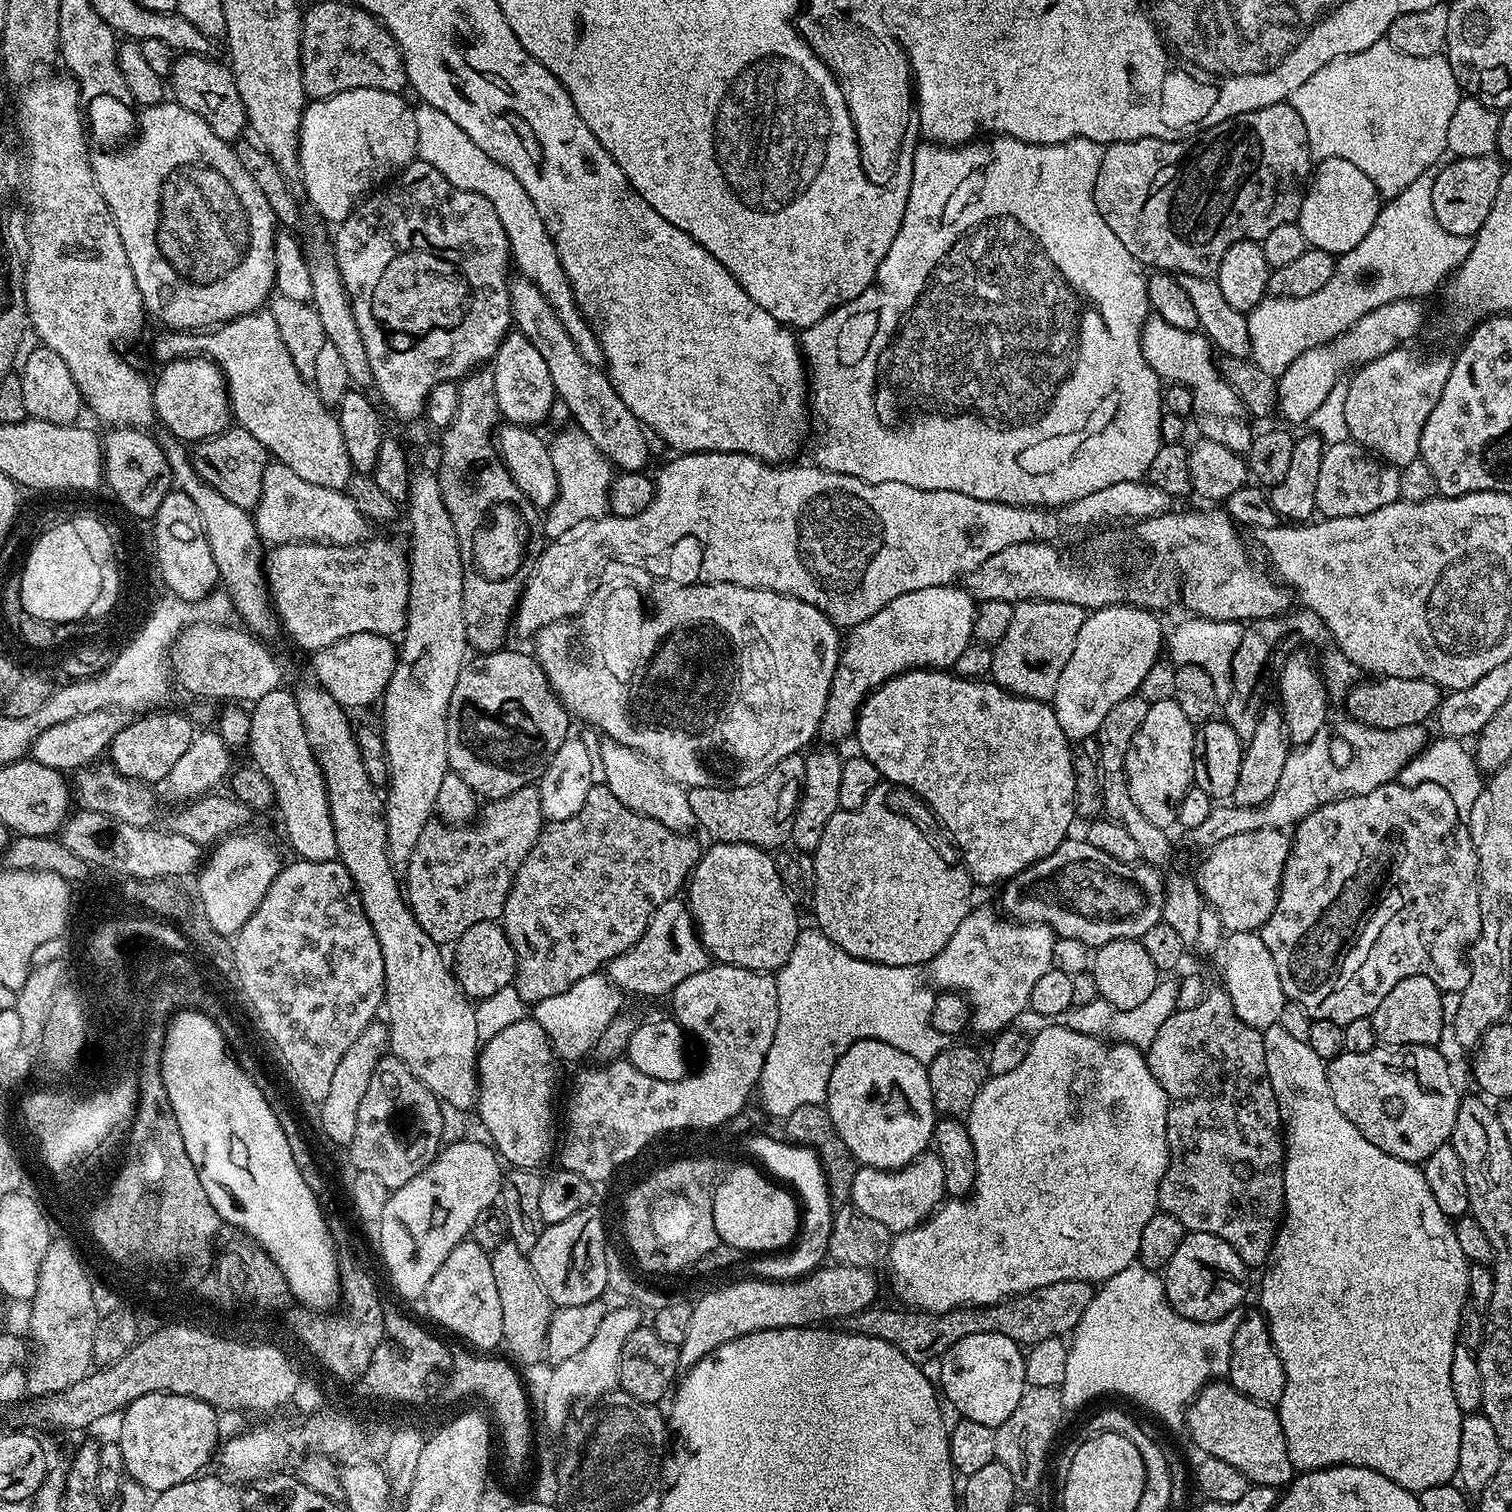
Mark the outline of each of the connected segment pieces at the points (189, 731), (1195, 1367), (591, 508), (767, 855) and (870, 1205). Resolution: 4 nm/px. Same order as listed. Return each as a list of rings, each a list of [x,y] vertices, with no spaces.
[[[151,712],[137,715],[140,716],[137,720],[136,717],[129,719],[127,726],[118,730],[118,734],[114,734],[107,755],[112,756],[110,764],[116,768],[118,774],[122,774],[128,779],[141,781],[149,786],[156,786],[166,778],[166,774],[170,774],[170,769],[177,764],[178,758],[182,758],[182,754],[186,754],[186,750],[190,750],[194,727],[192,728],[191,722],[180,712]]]
[[[1139,1262],[1126,1266],[1126,1270],[1118,1270],[1118,1274],[1095,1289],[1090,1306],[1086,1306],[1082,1318],[1070,1333],[1066,1378],[1058,1389],[1060,1401],[1065,1409],[1072,1410],[1103,1392],[1117,1392],[1120,1396],[1129,1396],[1146,1411],[1153,1412],[1162,1423],[1172,1428],[1181,1427],[1188,1405],[1201,1388],[1227,1373],[1231,1339],[1241,1317],[1241,1313],[1235,1311],[1214,1322],[1182,1318],[1164,1299],[1164,1281],[1153,1269],[1144,1268]]]
[[[560,432],[556,437],[551,437],[550,458],[554,458],[554,474],[558,474],[558,498],[546,509],[546,515],[543,517],[545,537],[551,538],[570,530],[570,526],[574,526],[574,522],[582,522],[583,520],[603,516],[608,508],[606,476],[604,480],[604,468],[606,469],[604,455],[590,443],[579,443],[572,444],[572,436],[568,432]]]
[[[713,843],[711,847],[703,849],[686,885],[686,903],[705,953],[712,956],[713,961],[742,966],[755,972],[772,974],[783,969],[786,958],[790,958],[790,950],[794,950],[794,942],[802,931],[802,923],[796,917],[796,908],[784,889],[780,868],[772,861],[773,853],[749,844]]]
[[[927,1152],[912,1160],[906,1167],[896,1169],[895,1172],[882,1172],[880,1168],[866,1166],[857,1167],[854,1181],[851,1182],[851,1205],[868,1218],[873,1218],[886,1226],[889,1232],[899,1234],[914,1229],[932,1215],[943,1203],[946,1196],[943,1181],[942,1162],[934,1152]]]

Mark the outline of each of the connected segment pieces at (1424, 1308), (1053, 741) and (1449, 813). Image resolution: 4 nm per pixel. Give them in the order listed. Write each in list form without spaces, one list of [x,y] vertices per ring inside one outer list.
[[[1280,1038],[1277,1044],[1272,1044],[1272,1042],[1265,1043],[1264,1053],[1266,1054],[1268,1084],[1272,1088],[1276,1105],[1280,1111],[1280,1123],[1284,1137],[1284,1211],[1280,1227],[1276,1230],[1276,1239],[1272,1242],[1268,1262],[1262,1268],[1264,1277],[1260,1280],[1260,1305],[1258,1305],[1258,1308],[1268,1323],[1268,1332],[1272,1339],[1272,1344],[1281,1358],[1282,1366],[1285,1368],[1285,1389],[1282,1390],[1281,1400],[1278,1403],[1278,1415],[1280,1417],[1280,1425],[1284,1431],[1284,1437],[1286,1438],[1290,1462],[1293,1469],[1300,1472],[1313,1472],[1316,1468],[1329,1468],[1335,1464],[1362,1466],[1363,1468],[1374,1470],[1386,1478],[1390,1478],[1394,1482],[1398,1482],[1398,1486],[1408,1488],[1417,1494],[1430,1486],[1442,1486],[1449,1483],[1455,1477],[1456,1467],[1458,1466],[1458,1438],[1462,1438],[1464,1416],[1460,1411],[1458,1402],[1454,1402],[1454,1390],[1450,1390],[1450,1362],[1454,1358],[1454,1350],[1458,1347],[1458,1333],[1462,1327],[1462,1313],[1466,1307],[1466,1301],[1469,1299],[1468,1265],[1470,1261],[1462,1254],[1462,1246],[1458,1246],[1458,1238],[1456,1237],[1453,1221],[1449,1217],[1444,1216],[1442,1210],[1438,1210],[1438,1202],[1434,1202],[1434,1194],[1430,1194],[1430,1186],[1426,1186],[1426,1178],[1423,1171],[1415,1164],[1399,1160],[1382,1150],[1378,1150],[1378,1146],[1374,1146],[1374,1142],[1370,1142],[1365,1138],[1358,1130],[1358,1126],[1354,1126],[1354,1122],[1350,1122],[1350,1118],[1346,1118],[1342,1114],[1342,1110],[1338,1110],[1338,1106],[1334,1106],[1334,1098],[1330,1098],[1326,1062],[1318,1054],[1314,1054],[1314,1050],[1310,1050],[1308,1041]]]
[[[915,668],[912,672],[903,672],[890,678],[882,686],[878,686],[864,699],[860,713],[856,715],[854,741],[859,755],[866,757],[881,774],[885,781],[901,784],[904,788],[913,788],[926,803],[932,807],[932,812],[944,823],[946,831],[952,835],[956,848],[960,851],[963,867],[977,885],[997,884],[1005,882],[1026,870],[1034,862],[1054,854],[1063,840],[1069,839],[1072,820],[1077,819],[1074,806],[1074,770],[1072,769],[1072,753],[1070,741],[1066,734],[1062,734],[1062,726],[1058,726],[1056,711],[1051,703],[1042,700],[1031,700],[1015,696],[1013,692],[998,687],[991,679],[967,680],[948,670],[934,668]]]
[[[1393,782],[1391,784],[1378,786],[1378,790],[1370,790],[1370,794],[1343,796],[1340,800],[1318,806],[1318,810],[1306,814],[1306,818],[1302,818],[1299,824],[1295,825],[1294,831],[1290,836],[1291,848],[1286,858],[1284,873],[1281,875],[1280,893],[1278,894],[1276,909],[1273,910],[1270,918],[1259,931],[1262,942],[1266,942],[1266,950],[1270,952],[1270,958],[1274,962],[1274,970],[1278,970],[1280,992],[1282,996],[1285,996],[1283,998],[1285,1001],[1302,1006],[1302,1010],[1306,1010],[1306,1014],[1312,1020],[1329,1020],[1330,1022],[1343,1026],[1363,1016],[1371,1017],[1372,1012],[1378,1010],[1378,1002],[1382,1002],[1382,998],[1386,998],[1386,994],[1390,994],[1390,990],[1394,990],[1394,986],[1398,986],[1398,982],[1402,982],[1402,978],[1425,976],[1426,978],[1430,978],[1430,982],[1434,982],[1434,986],[1438,986],[1441,992],[1445,994],[1451,994],[1451,992],[1453,994],[1459,994],[1464,991],[1464,988],[1470,982],[1470,970],[1472,969],[1469,952],[1472,943],[1475,942],[1480,933],[1482,918],[1480,917],[1480,880],[1476,876],[1478,874],[1478,858],[1476,857],[1472,839],[1468,833],[1468,825],[1462,819],[1461,809],[1460,812],[1456,809],[1456,803],[1458,803],[1457,797],[1446,794],[1446,790],[1442,790],[1442,786],[1434,786],[1434,782],[1424,782],[1418,786],[1410,786],[1408,789],[1402,783]]]

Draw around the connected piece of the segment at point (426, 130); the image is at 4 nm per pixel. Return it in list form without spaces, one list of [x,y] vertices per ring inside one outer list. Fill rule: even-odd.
[[[421,103],[414,111],[414,126],[418,126],[417,157],[425,160],[446,182],[458,186],[462,190],[470,190],[474,194],[482,194],[482,198],[489,200],[502,222],[502,230],[506,230],[508,239],[508,251],[511,263],[514,265],[521,277],[530,281],[550,302],[558,322],[571,334],[576,349],[586,358],[599,357],[601,355],[600,342],[597,333],[582,315],[572,298],[572,287],[566,278],[566,272],[562,270],[562,262],[558,258],[558,252],[542,218],[538,218],[538,210],[534,210],[534,202],[530,202],[530,194],[510,174],[510,170],[503,168],[498,162],[494,162],[470,138],[466,138],[466,130],[462,126],[454,126],[442,110],[434,106]]]

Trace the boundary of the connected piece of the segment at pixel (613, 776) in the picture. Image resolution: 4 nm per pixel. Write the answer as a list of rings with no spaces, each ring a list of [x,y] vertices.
[[[604,738],[600,740],[598,758],[604,767],[603,783],[607,784],[610,794],[614,794],[614,798],[618,798],[618,802],[622,802],[622,806],[626,806],[646,818],[654,818],[658,822],[662,822],[662,826],[670,826],[670,830],[675,832],[688,834],[691,833],[691,828],[695,829],[697,827],[694,810],[690,810],[688,789],[683,784],[676,784],[669,780],[663,771],[647,756],[637,752],[634,748],[627,748],[618,742]]]

